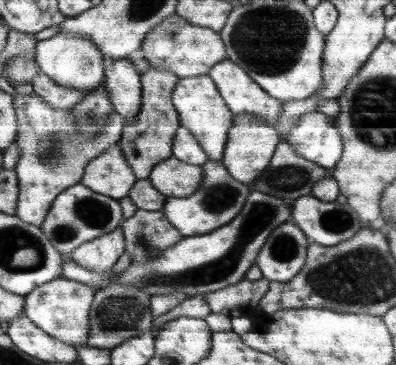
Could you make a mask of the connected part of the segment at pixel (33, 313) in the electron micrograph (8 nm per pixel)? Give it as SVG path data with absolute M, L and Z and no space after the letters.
M62 276L29 292L25 296L24 314L54 338L80 349L88 346L91 332L89 314L95 296L95 287Z

